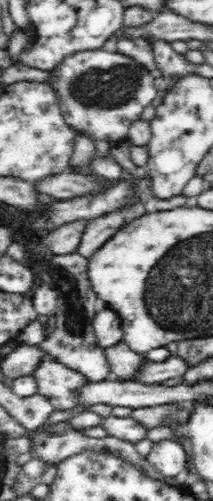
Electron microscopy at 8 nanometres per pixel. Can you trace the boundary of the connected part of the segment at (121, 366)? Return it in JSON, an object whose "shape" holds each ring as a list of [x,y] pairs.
{"shape":[[[125,341],[104,349],[110,366],[111,377],[121,381],[141,381],[149,361],[141,354],[127,346]]]}

